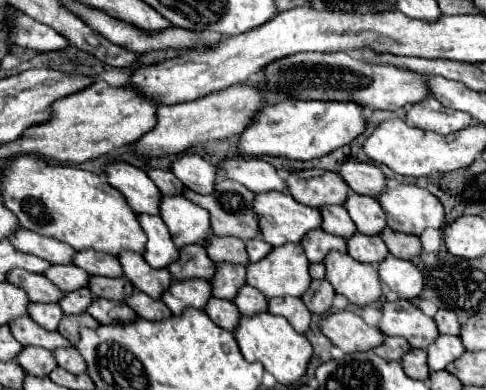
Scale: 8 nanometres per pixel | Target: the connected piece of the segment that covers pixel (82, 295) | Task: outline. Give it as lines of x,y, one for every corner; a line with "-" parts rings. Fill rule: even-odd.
81,287
77,291
69,291
69,293
63,293
61,301
59,301
59,307
63,309
63,313
83,313
87,309
87,305
93,301
93,295
87,287

